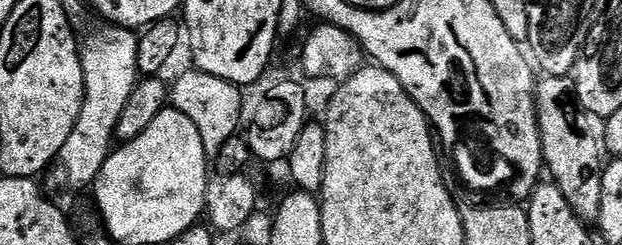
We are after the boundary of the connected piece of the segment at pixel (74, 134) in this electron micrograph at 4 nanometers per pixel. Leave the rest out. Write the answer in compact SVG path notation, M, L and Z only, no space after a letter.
M106 25L95 34L84 39L81 54L81 65L84 72L84 100L80 107L79 117L71 130L63 150L58 156L68 182L75 190L85 190L94 185L106 159L113 148L119 115L122 114L131 90L137 84L137 52L139 36L130 28L117 25Z

